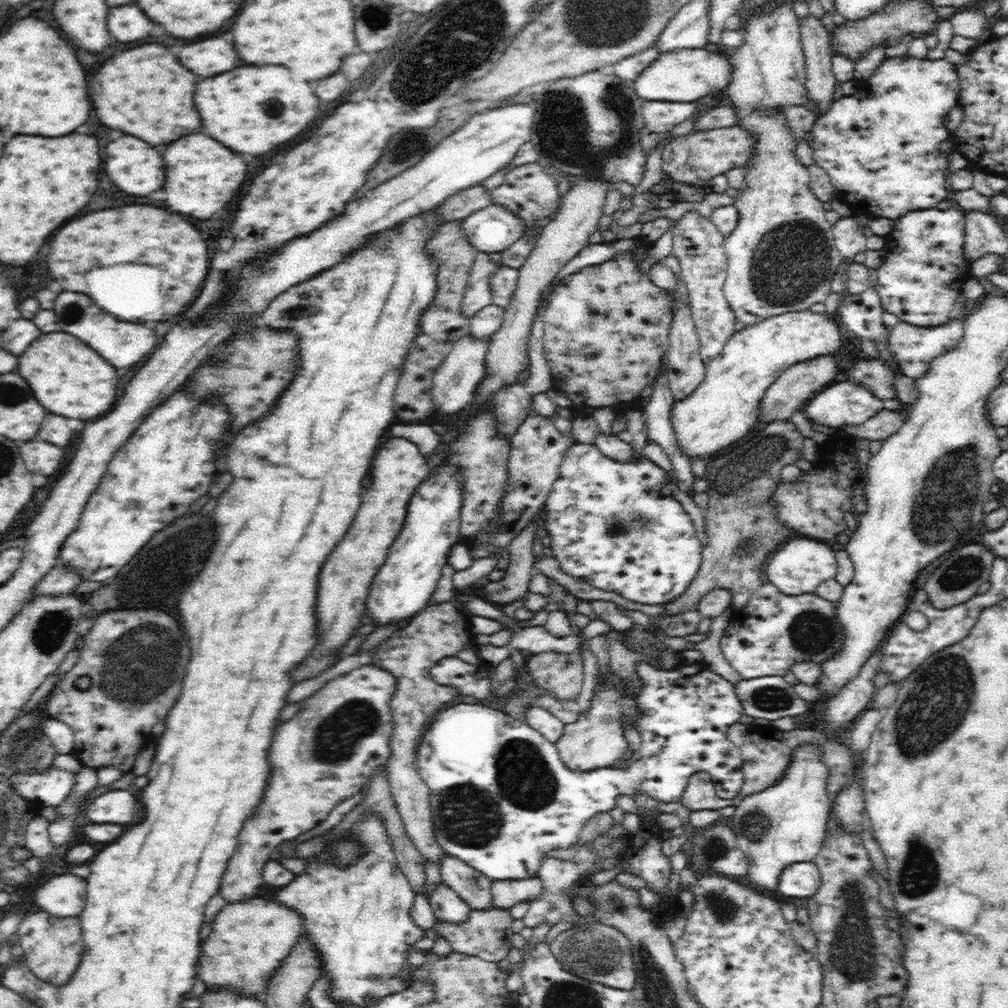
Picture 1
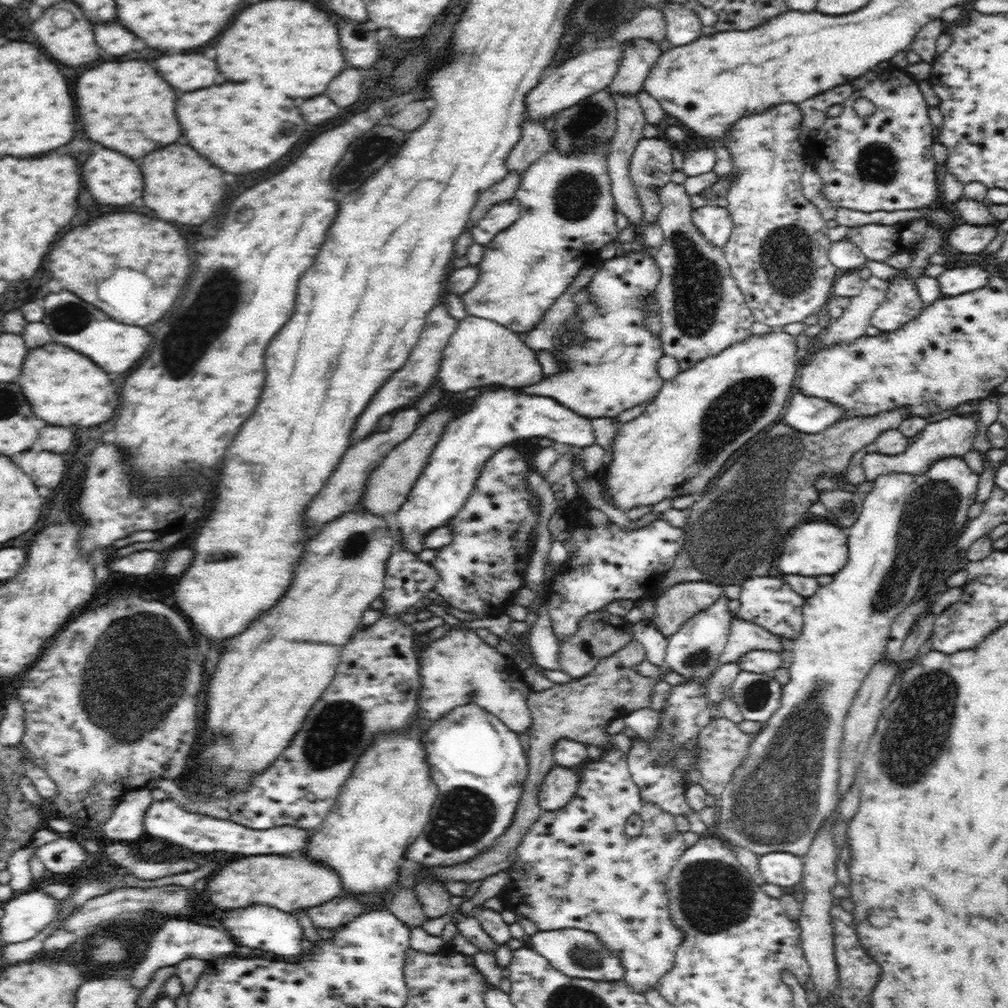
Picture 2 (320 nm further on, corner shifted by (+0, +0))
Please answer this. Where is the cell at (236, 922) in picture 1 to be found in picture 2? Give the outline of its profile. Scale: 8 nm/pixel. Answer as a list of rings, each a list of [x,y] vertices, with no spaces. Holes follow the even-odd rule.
[[[247,855],[229,860],[219,868],[205,886],[207,900],[220,912],[247,907],[251,904],[268,905],[288,914],[307,909],[339,897],[342,881],[335,870],[319,864],[306,855]]]

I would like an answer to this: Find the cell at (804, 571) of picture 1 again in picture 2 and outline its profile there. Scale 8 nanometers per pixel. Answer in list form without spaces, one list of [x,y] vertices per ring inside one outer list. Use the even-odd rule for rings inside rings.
[[[807,519],[793,528],[792,533],[783,542],[780,554],[778,554],[778,568],[783,574],[798,574],[809,577],[820,575],[835,575],[840,572],[848,562],[848,535],[844,530],[830,524]]]

